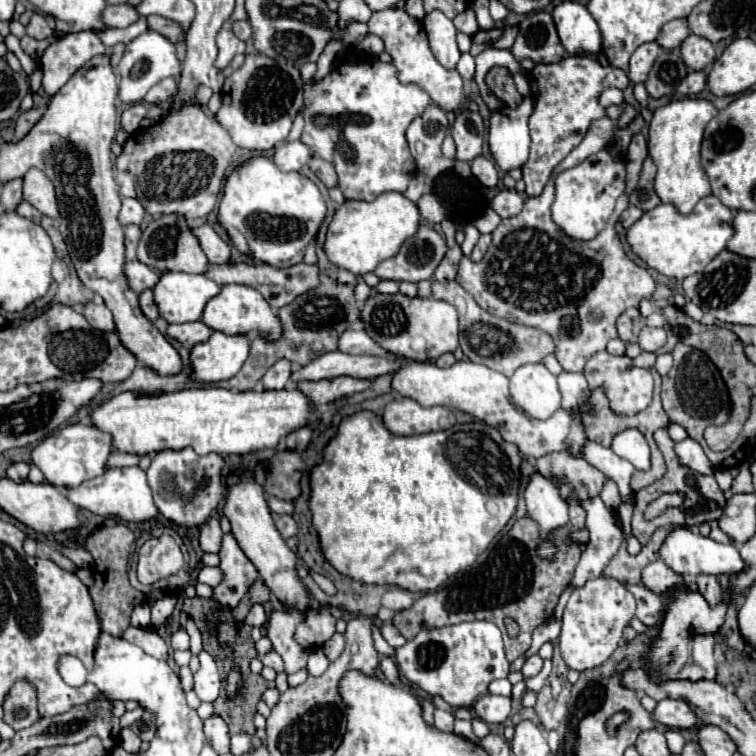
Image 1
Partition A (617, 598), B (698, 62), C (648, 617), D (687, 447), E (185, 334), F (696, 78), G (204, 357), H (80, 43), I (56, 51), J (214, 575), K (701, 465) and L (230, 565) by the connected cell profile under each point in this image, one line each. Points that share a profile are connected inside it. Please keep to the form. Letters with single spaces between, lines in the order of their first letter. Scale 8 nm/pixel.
A
B
C
D K
E
F
G
H I
J
L

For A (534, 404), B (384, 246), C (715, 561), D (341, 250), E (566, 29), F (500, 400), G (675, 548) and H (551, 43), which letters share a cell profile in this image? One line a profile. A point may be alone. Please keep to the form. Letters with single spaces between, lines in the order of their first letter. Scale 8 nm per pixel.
A
B D
C G
E
F
H

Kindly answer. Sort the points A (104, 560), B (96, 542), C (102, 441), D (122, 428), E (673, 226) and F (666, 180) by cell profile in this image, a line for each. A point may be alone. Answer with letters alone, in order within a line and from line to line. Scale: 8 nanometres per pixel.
A B
C
D
E
F

